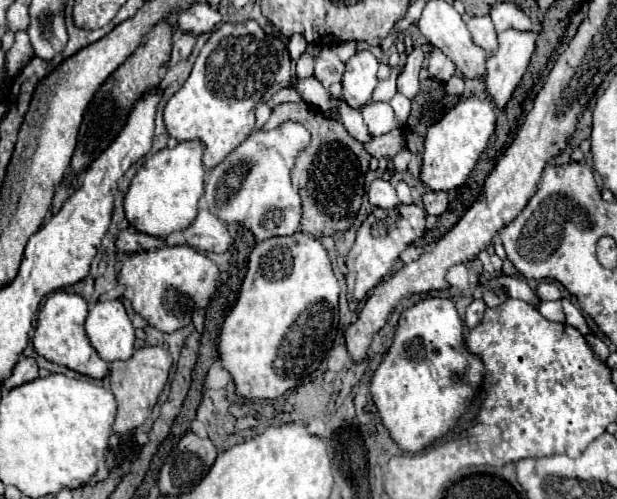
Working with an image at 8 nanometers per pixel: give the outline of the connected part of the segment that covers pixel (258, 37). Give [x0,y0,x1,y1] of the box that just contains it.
[164,22,372,168]

